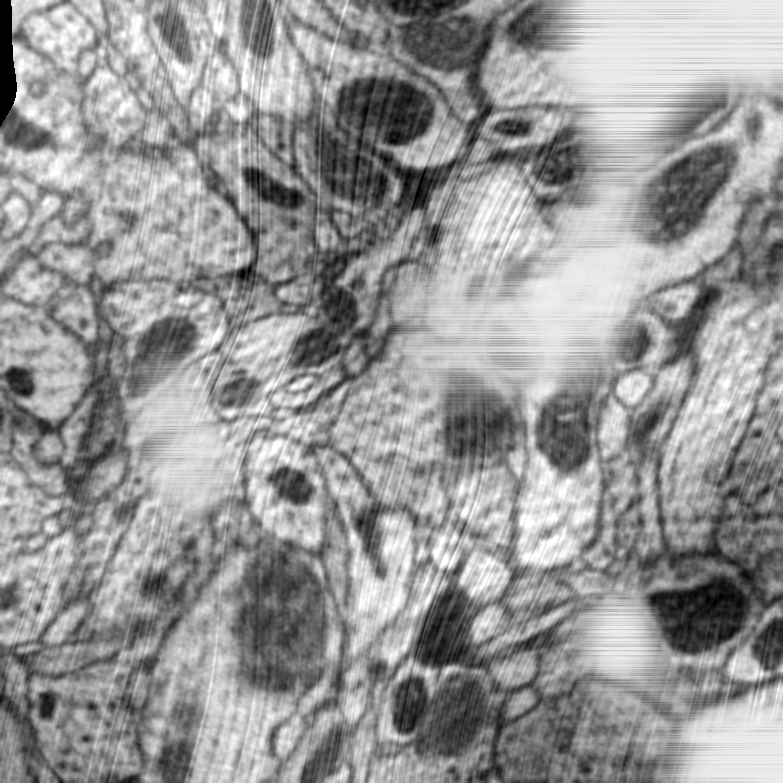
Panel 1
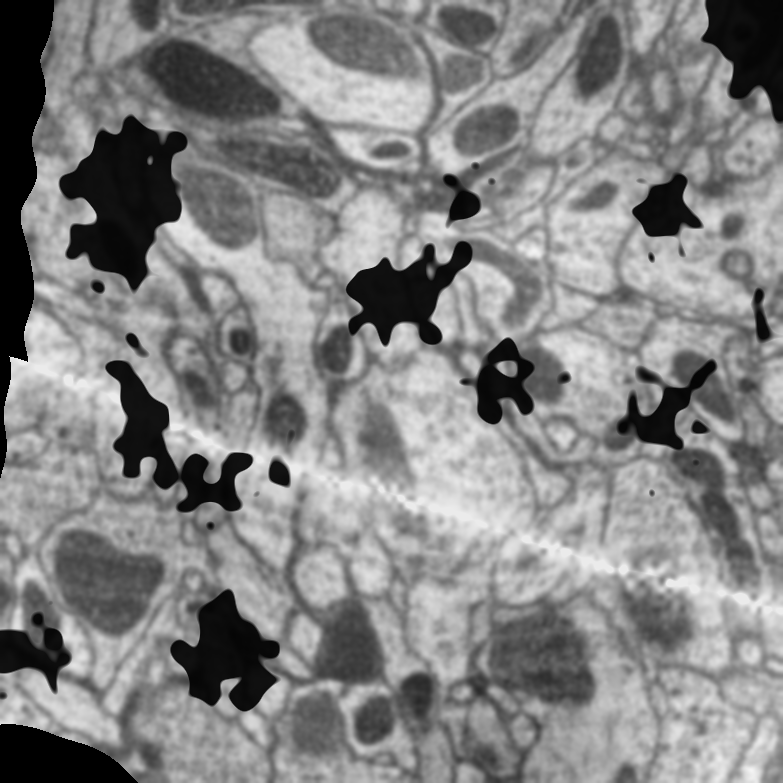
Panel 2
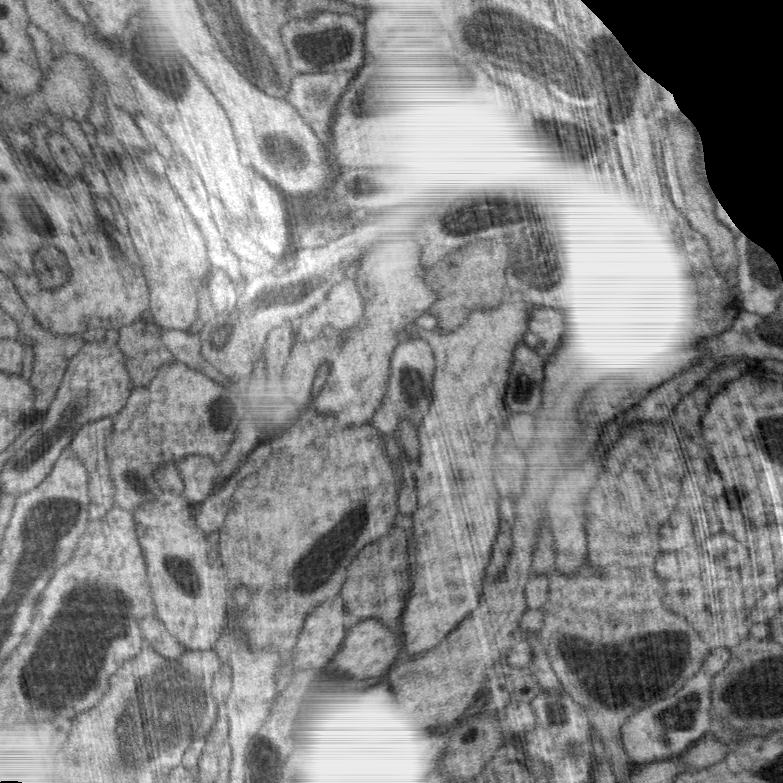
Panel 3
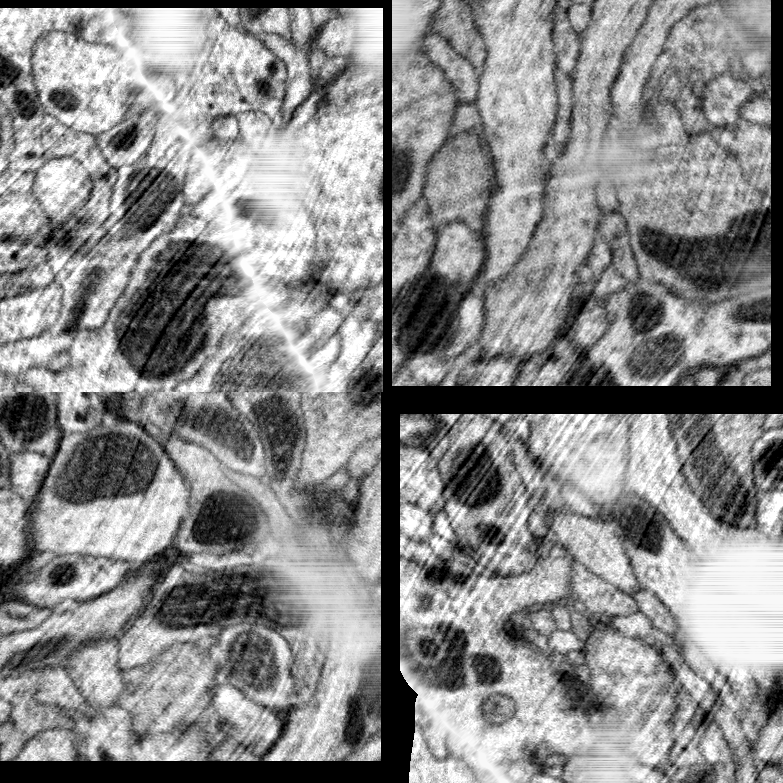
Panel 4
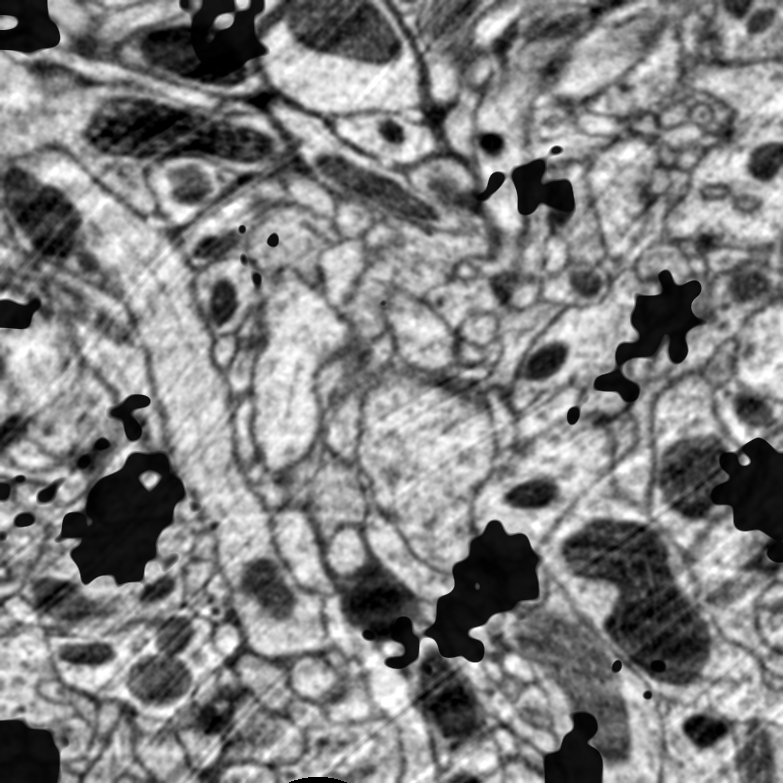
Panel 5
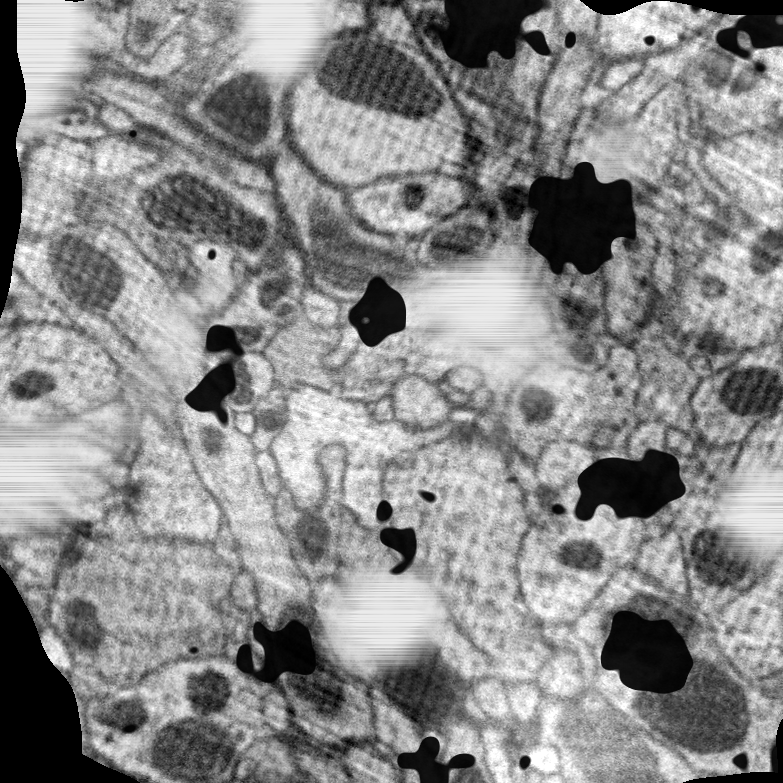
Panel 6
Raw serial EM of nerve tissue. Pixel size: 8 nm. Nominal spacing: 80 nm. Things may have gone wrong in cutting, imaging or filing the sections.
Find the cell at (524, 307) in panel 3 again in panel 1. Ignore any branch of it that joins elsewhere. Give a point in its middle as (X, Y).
(688, 207)

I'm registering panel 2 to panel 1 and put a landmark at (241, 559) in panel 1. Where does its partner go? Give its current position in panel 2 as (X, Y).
(574, 601)

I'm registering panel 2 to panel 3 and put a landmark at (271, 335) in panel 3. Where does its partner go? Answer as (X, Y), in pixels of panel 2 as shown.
(473, 283)

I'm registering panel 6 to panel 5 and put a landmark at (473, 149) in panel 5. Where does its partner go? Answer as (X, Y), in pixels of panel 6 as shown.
(496, 201)

